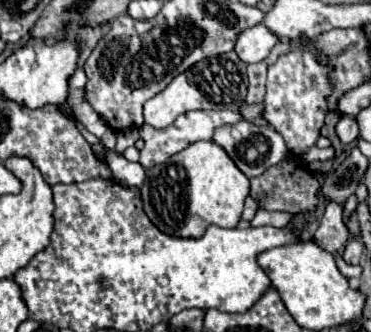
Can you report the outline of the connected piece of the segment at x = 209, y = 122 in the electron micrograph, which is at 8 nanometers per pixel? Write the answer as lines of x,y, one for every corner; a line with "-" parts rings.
201,109
201,111
187,111
187,113
179,115
179,117
177,117
169,127
165,127
165,129
155,129
155,127
143,123
143,125
139,127
139,133
141,133
141,139
145,141
145,149
141,151
139,163
141,163
145,169
151,169
151,167
155,167
155,165
167,161
171,155
183,151
183,149
189,147
191,143
207,141
217,127
227,125
227,123
235,123
235,121
239,121
239,119
241,119
241,115
239,115
237,111
229,111
229,109
225,109
225,111
203,111
203,109

